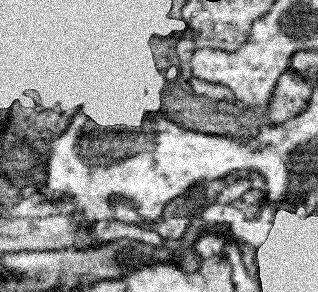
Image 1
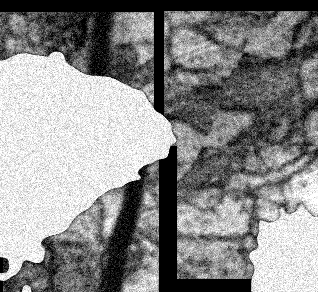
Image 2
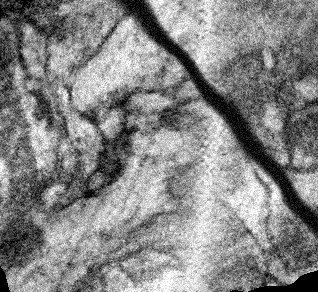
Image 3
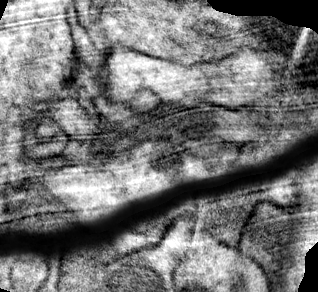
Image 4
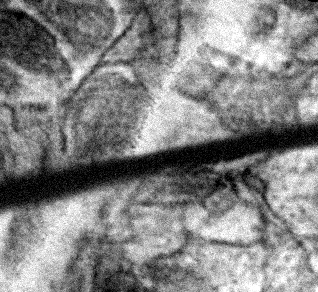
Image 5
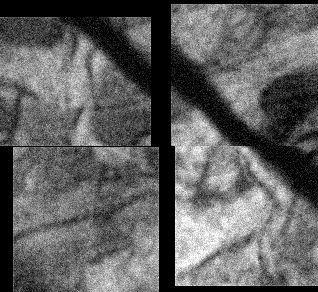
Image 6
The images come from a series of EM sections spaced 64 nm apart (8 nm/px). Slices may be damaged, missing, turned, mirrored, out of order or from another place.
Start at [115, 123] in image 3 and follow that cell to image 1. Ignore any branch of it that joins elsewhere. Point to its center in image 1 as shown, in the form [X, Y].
[214, 244]

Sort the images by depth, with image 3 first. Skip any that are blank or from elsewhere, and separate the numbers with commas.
3, 6, 1, 4, 2, 5

